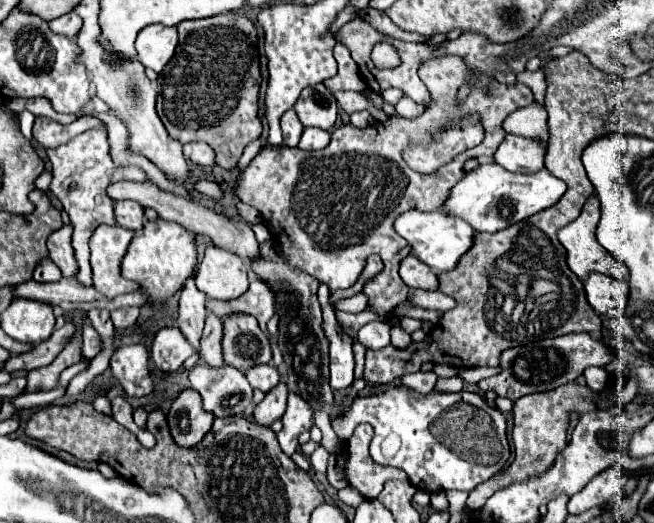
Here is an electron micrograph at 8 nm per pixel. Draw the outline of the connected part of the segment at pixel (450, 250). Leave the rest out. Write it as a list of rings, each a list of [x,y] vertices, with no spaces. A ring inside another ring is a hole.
[[[408,210],[396,218],[394,228],[404,240],[408,240],[416,256],[424,264],[428,264],[436,274],[452,270],[462,258],[462,254],[470,250],[476,234],[476,230],[468,222],[462,222],[460,218],[450,218],[450,214],[446,214],[444,210],[434,210],[434,212]]]

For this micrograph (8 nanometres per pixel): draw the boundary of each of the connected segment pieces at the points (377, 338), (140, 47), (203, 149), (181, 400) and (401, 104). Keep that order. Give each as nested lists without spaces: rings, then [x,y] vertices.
[[[370,322],[358,330],[356,340],[368,350],[380,350],[390,344],[390,326],[386,322]]]
[[[149,25],[143,28],[138,34],[138,38],[136,38],[138,62],[144,64],[146,68],[162,72],[162,68],[174,56],[176,46],[178,46],[176,26]]]
[[[190,142],[184,146],[184,156],[188,160],[192,160],[194,164],[200,164],[200,166],[214,166],[216,164],[216,158],[214,158],[214,150],[204,144],[204,142]]]
[[[184,390],[168,412],[168,426],[174,442],[180,448],[194,448],[208,432],[214,416],[202,410],[202,400],[194,390]]]
[[[402,96],[394,108],[396,108],[396,112],[400,116],[408,116],[408,118],[414,118],[414,116],[418,116],[418,114],[424,112],[422,104],[418,104],[418,102],[414,102],[414,100],[406,98],[406,96]]]

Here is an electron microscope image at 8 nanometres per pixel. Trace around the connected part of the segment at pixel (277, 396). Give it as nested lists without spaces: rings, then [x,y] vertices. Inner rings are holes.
[[[280,382],[274,390],[270,390],[266,394],[266,398],[254,408],[254,422],[258,426],[272,426],[272,422],[280,420],[284,410],[286,410],[286,396],[288,396],[288,388],[284,382]]]

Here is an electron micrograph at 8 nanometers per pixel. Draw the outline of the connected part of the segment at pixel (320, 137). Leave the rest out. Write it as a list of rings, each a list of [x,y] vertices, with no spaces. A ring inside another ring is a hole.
[[[304,128],[304,134],[300,138],[298,148],[302,150],[322,150],[330,144],[330,132],[318,130],[318,128]]]

